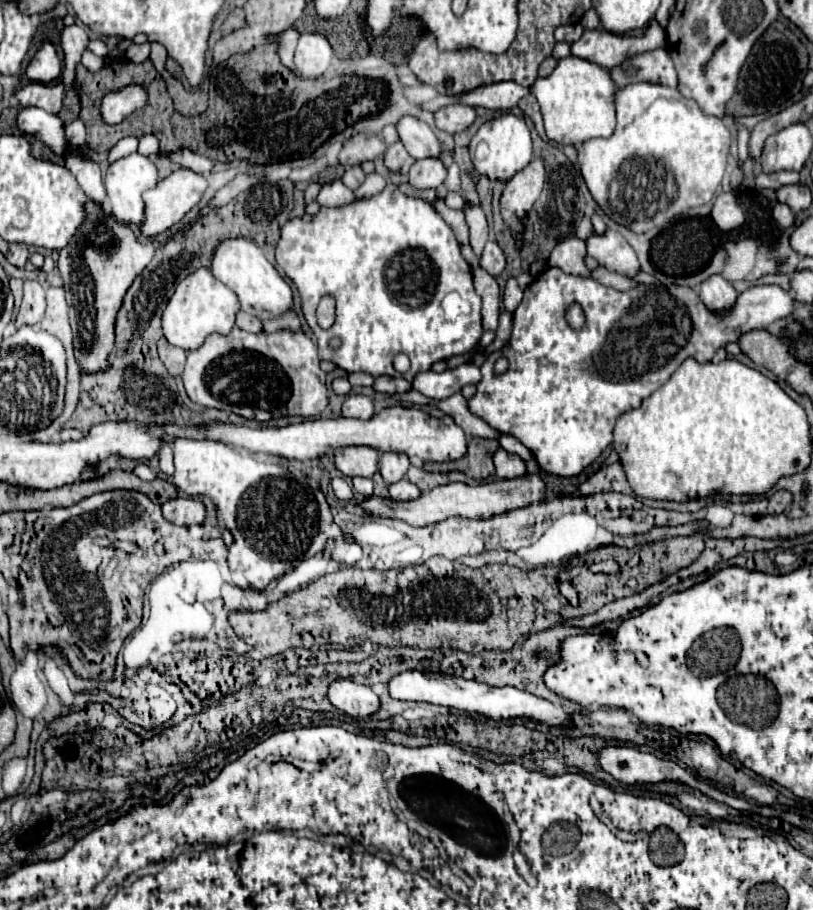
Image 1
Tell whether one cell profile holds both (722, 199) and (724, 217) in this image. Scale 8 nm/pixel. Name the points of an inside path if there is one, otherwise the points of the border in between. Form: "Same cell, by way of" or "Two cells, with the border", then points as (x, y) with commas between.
Same cell, by way of (724, 208)

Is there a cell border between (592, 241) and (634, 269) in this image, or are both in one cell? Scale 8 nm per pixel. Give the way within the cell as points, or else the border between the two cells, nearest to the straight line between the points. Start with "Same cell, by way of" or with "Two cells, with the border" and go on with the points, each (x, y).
Same cell, by way of (613, 254)

